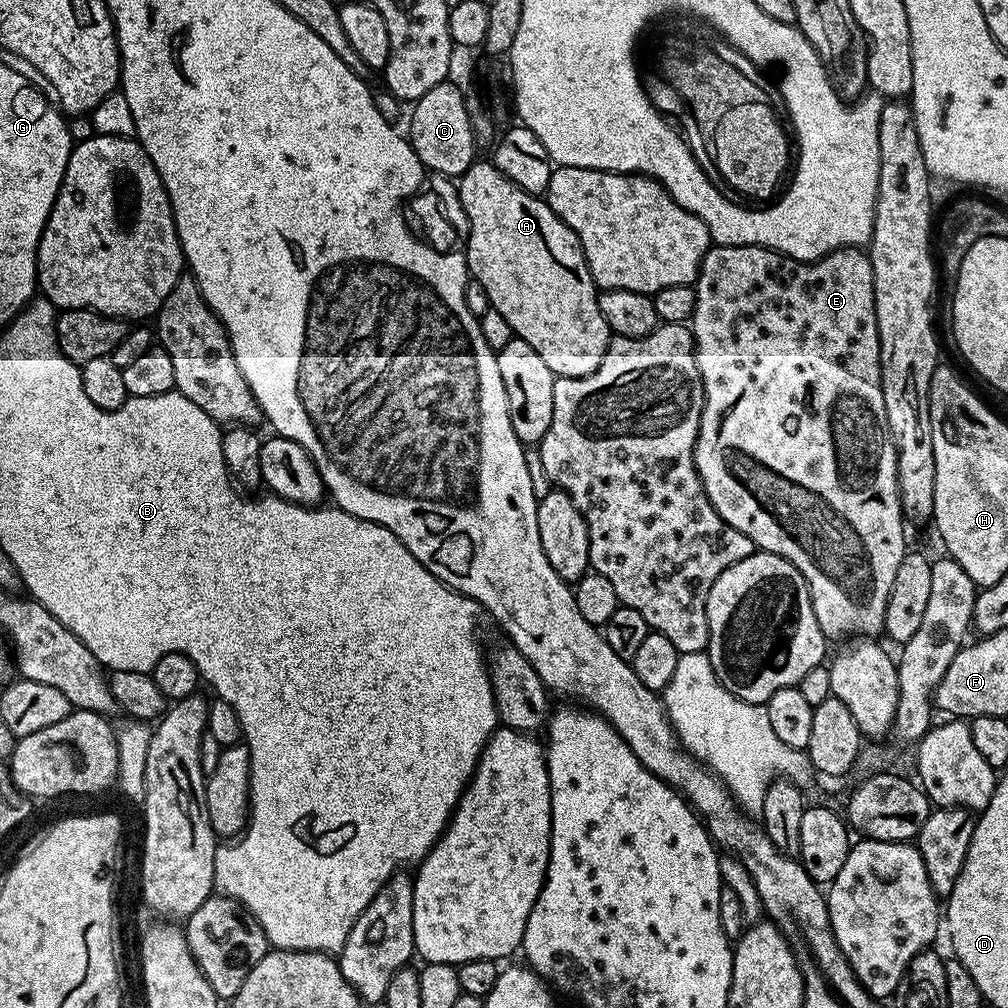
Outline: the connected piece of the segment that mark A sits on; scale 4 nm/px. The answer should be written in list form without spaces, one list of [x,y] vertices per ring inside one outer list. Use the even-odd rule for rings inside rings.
[[[481,162],[472,163],[463,176],[459,177],[458,191],[462,206],[466,210],[466,218],[470,222],[470,230],[466,237],[466,243],[468,243],[468,248],[466,247],[468,270],[471,279],[482,282],[482,287],[488,295],[490,307],[498,310],[498,314],[502,314],[502,318],[506,318],[506,322],[510,322],[513,333],[519,339],[530,342],[530,346],[534,346],[534,350],[538,350],[542,362],[546,362],[546,366],[550,366],[553,376],[585,376],[594,370],[598,370],[602,358],[608,353],[610,333],[606,326],[606,318],[602,318],[602,310],[598,310],[598,289],[592,280],[584,251],[579,238],[574,234],[574,230],[570,230],[570,226],[566,226],[566,222],[562,222],[562,218],[558,218],[558,214],[554,214],[554,210],[548,204],[547,199],[524,192],[517,184],[510,182],[510,178],[503,176],[496,169],[495,164],[491,162],[485,162],[485,164],[481,164]]]

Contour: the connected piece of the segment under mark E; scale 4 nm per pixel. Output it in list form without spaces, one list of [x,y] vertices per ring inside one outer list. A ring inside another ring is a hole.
[[[722,244],[713,246],[702,258],[700,272],[694,281],[696,306],[690,327],[696,343],[698,374],[704,387],[704,405],[700,433],[696,439],[694,462],[696,472],[710,498],[714,510],[734,530],[746,534],[761,552],[773,552],[786,558],[806,578],[814,606],[814,618],[829,641],[839,636],[876,638],[883,633],[886,602],[898,562],[906,551],[904,527],[906,521],[900,510],[900,491],[896,477],[896,451],[886,422],[886,402],[882,398],[880,373],[880,335],[874,302],[872,257],[860,248],[839,248],[821,260],[794,260],[775,248],[759,248],[756,244]]]

